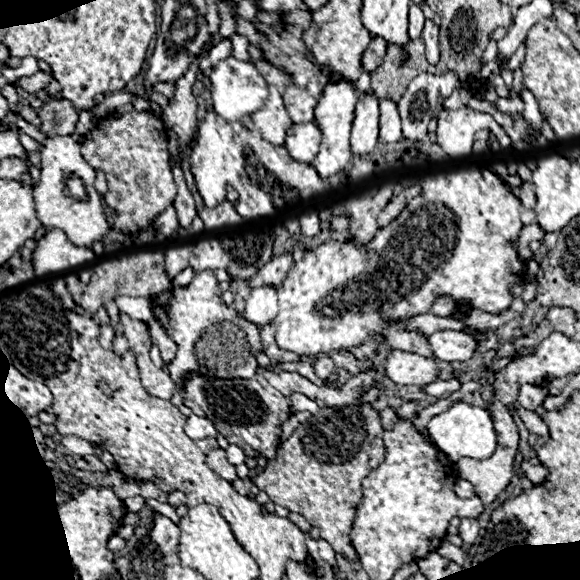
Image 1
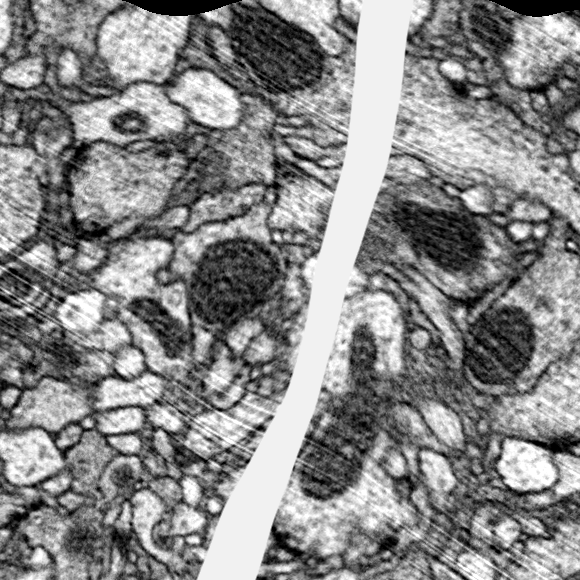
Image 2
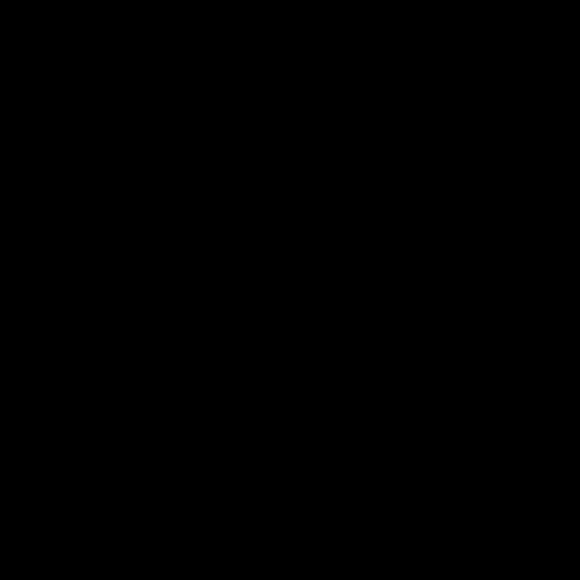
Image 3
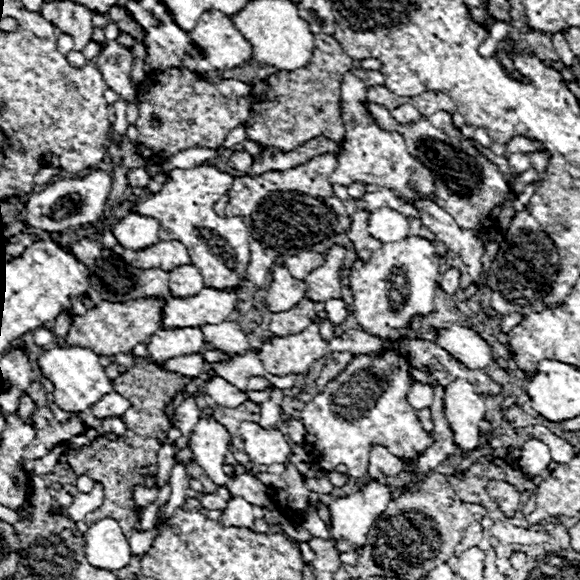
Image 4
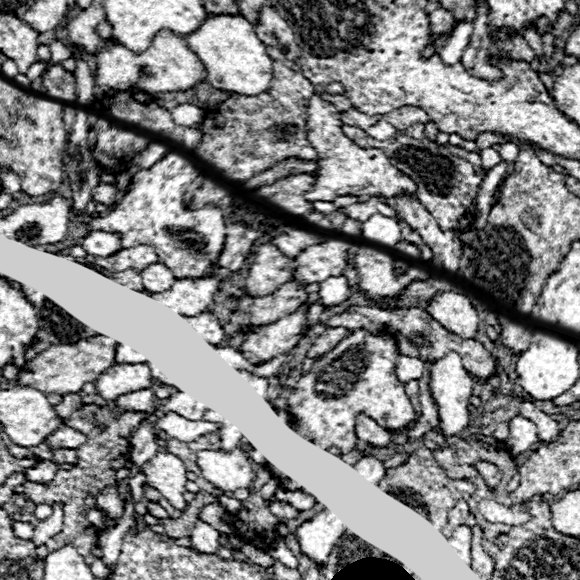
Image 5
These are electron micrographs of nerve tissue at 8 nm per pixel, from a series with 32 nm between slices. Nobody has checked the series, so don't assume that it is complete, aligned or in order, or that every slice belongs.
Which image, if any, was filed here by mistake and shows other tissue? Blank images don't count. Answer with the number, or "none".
none

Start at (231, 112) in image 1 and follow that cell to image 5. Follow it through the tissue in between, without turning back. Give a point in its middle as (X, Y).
(101, 244)

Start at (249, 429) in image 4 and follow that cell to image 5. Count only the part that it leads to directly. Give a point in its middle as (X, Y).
(228, 470)

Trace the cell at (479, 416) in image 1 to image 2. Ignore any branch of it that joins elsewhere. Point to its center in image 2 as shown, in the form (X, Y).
(526, 466)

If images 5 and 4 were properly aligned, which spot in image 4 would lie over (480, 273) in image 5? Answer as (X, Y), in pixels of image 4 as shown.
(507, 266)

